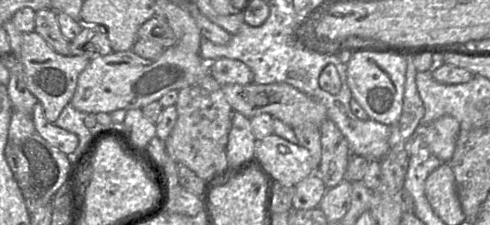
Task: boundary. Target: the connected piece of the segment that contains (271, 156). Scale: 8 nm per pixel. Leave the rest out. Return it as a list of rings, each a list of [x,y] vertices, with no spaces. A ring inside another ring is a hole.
[[[275,134],[256,141],[252,159],[274,182],[295,186],[314,173],[309,151]]]

